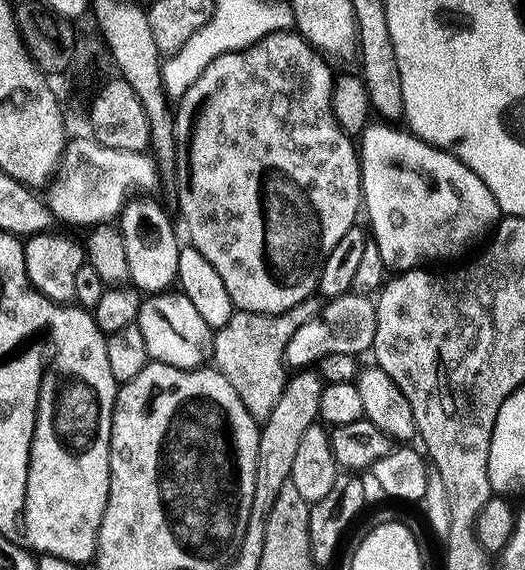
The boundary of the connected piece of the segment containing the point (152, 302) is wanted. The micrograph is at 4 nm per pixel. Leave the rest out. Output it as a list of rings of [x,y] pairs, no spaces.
[[[156,294],[146,298],[139,312],[137,326],[145,338],[148,355],[156,364],[177,367],[179,370],[202,368],[211,351],[213,331],[187,296],[173,294]]]

